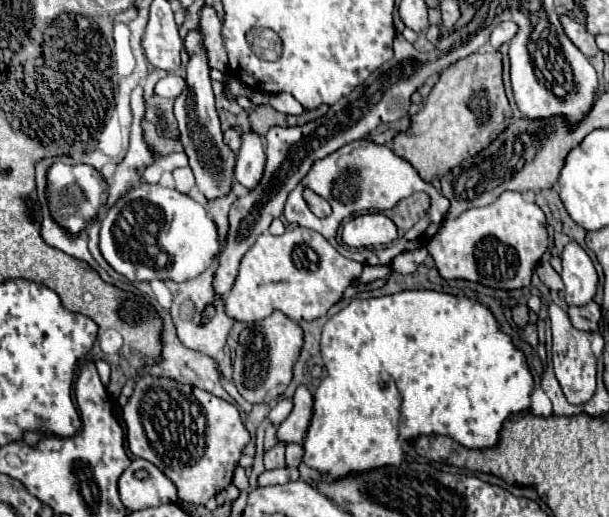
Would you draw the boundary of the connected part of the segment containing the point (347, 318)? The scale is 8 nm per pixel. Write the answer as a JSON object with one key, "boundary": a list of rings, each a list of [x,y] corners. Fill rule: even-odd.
{"boundary":[[[400,291],[396,295],[354,299],[328,319],[320,345],[328,379],[322,379],[314,393],[314,413],[304,439],[302,461],[332,477],[332,481],[368,473],[382,465],[402,465],[406,453],[400,431],[405,431],[405,441],[409,442],[421,435],[443,435],[468,449],[496,447],[504,421],[512,413],[530,407],[534,381],[522,351],[498,329],[488,307],[466,297],[436,291]],[[364,389],[368,389],[366,403]]]}

